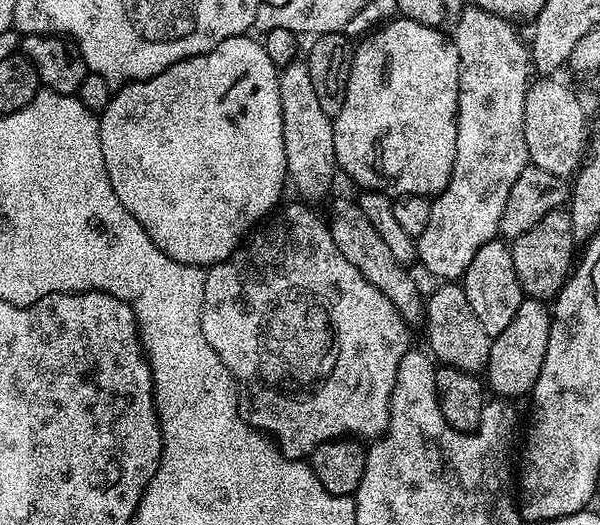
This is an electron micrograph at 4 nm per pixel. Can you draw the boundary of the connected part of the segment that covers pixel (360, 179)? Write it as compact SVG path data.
M398 16L396 19L390 20L388 23L382 24L372 30L368 35L362 36L356 42L353 50L353 62L351 63L351 75L347 79L347 99L343 99L343 111L339 111L339 115L333 118L333 138L335 139L335 155L337 168L342 174L346 173L355 184L358 185L358 190L368 191L371 193L388 193L390 197L402 197L403 195L423 195L427 198L432 198L438 193L442 193L447 187L447 183L451 179L451 171L455 163L455 139L457 138L457 92L459 91L459 51L454 47L452 40L448 36L445 37L440 28L431 26L423 26L422 23L408 21L403 16Z

